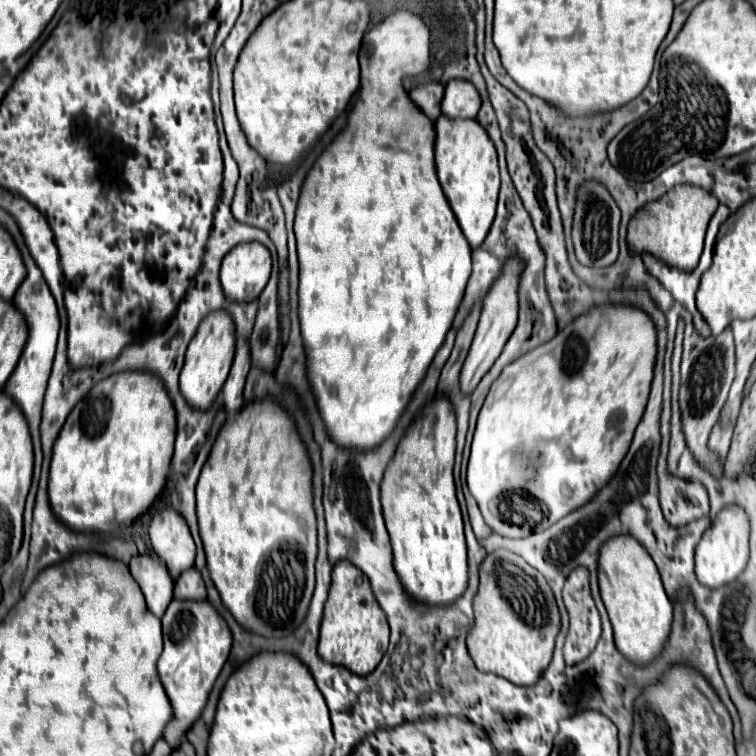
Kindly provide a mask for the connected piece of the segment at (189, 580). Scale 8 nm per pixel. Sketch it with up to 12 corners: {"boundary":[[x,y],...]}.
{"boundary":[[194,566],[178,576],[174,596],[206,600],[204,580]]}

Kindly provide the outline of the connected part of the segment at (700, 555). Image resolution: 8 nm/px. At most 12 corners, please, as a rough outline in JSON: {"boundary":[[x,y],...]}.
{"boundary":[[742,508],[718,512],[696,546],[696,576],[720,588],[748,562]]}

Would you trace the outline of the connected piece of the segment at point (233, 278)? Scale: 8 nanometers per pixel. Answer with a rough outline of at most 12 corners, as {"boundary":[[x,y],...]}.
{"boundary":[[246,242],[222,260],[224,294],[252,302],[264,290],[272,256]]}

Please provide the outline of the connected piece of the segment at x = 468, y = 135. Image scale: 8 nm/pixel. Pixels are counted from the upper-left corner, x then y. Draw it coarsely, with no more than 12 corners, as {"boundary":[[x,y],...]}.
{"boundary":[[436,120],[436,168],[468,244],[492,226],[496,146],[478,120]]}

